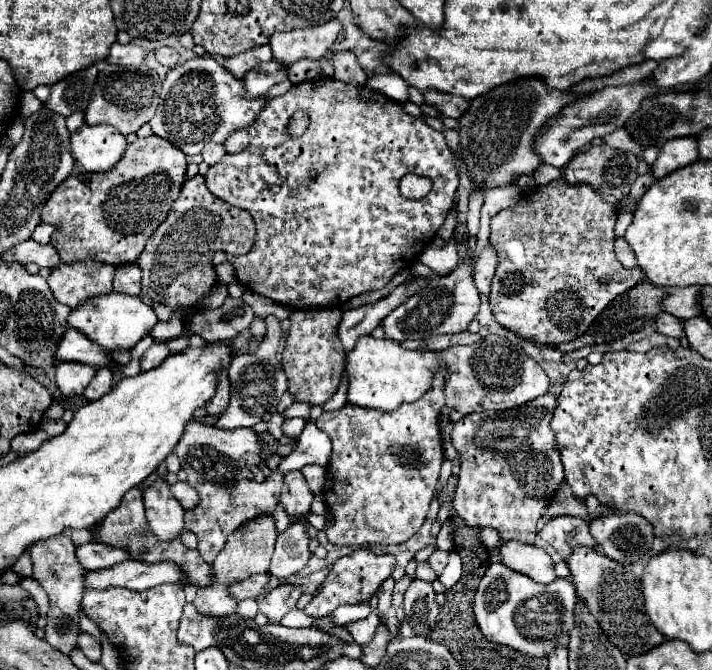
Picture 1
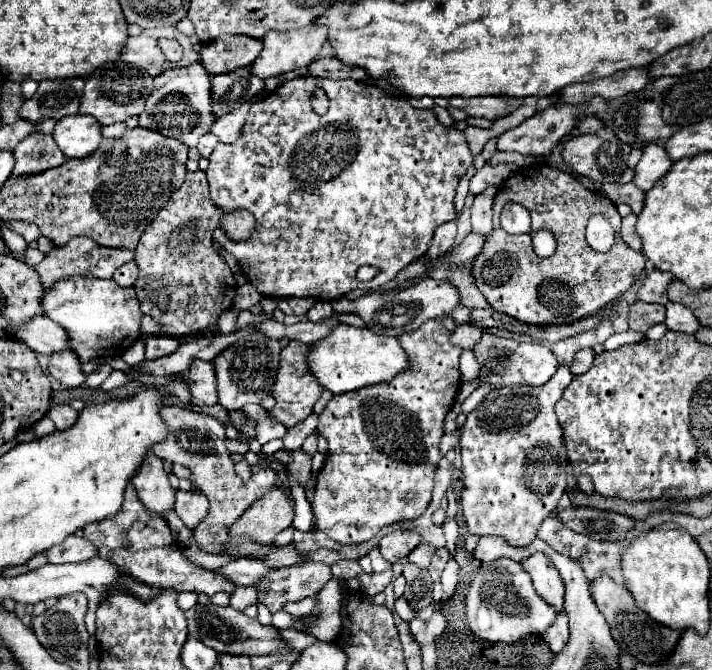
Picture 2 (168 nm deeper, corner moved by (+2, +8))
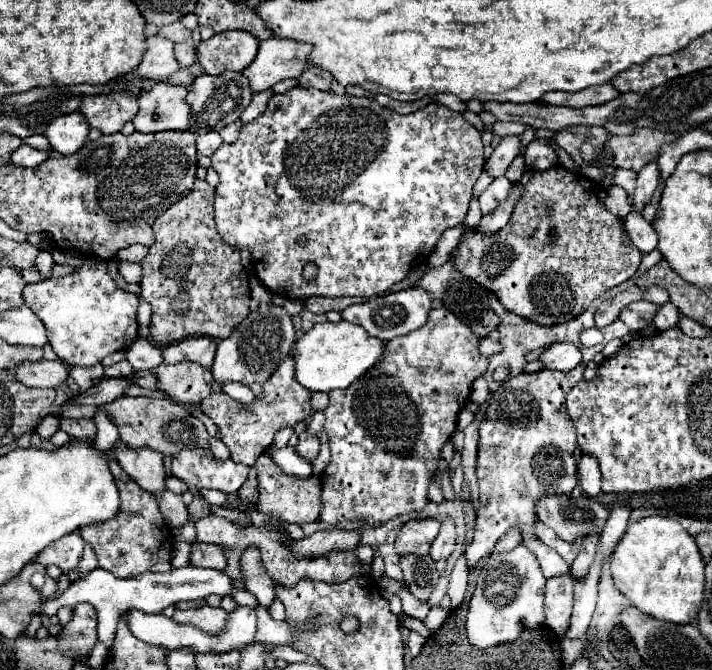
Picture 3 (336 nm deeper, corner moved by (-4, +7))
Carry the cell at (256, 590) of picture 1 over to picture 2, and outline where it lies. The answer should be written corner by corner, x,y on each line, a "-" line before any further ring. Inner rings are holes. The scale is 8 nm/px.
132,485
126,487
122,509
116,515
90,523
84,529
86,529
86,539
96,545
102,559
108,559
118,567
128,569
136,581
148,583
150,587
172,587
176,591
196,591
206,595
214,595
220,591
232,595
236,589
236,585
220,571
210,571
206,567
188,561
186,555
180,551
180,545
172,535
166,519
150,515
138,501
136,489

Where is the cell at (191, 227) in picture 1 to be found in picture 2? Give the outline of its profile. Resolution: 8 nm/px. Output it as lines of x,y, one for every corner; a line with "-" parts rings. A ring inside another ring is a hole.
188,171
186,181
174,191
158,217
142,233
134,251
140,275
134,283
140,309
162,325
164,335
184,337
216,325
218,315
232,305
236,281
222,255
214,249
214,229
224,229
232,241
252,235
256,219
250,211
220,211
210,199
206,173

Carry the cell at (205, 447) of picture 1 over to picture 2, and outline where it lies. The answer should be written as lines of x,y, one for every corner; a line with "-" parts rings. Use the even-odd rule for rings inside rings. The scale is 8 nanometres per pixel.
164,407
162,409
162,417
170,429
168,437
162,443
156,443
152,447
154,455
158,455
160,459
166,461
174,461
174,463
182,463
184,467
190,469
190,479
192,483
208,497
210,501
210,509
208,515
198,523
198,527
194,529
194,539
198,543
198,547
204,553
210,555
218,555
224,549
226,543
226,529
256,501
260,499
276,481
276,473
272,473
268,479
250,479
248,483
244,483
236,471
234,471
234,461
232,461
232,453
226,449
226,429
224,425
206,415
206,413
196,413
190,409
180,409
180,407

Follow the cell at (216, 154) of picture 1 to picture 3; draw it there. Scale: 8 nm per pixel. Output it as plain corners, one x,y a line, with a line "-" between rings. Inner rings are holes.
208,132
208,134
200,136
196,140
196,144
198,144
198,152
202,152
206,156
212,156
218,150
218,146
222,144
222,138
220,138
218,132

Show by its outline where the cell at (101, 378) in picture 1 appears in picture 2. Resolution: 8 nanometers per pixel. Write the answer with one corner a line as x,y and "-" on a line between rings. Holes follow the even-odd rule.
100,365
96,371
92,371
90,375
88,375
88,379
86,379
86,385
88,387
92,387
92,389
96,389
96,387
100,387
102,383
104,383
104,379
110,375
110,371
112,371
112,367
110,365

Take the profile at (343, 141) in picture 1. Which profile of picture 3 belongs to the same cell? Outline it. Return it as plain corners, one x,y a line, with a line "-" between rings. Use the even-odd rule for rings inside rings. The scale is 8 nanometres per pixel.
292,88
286,94
274,94
268,102
268,110
258,116
256,120
248,122
242,126
242,132
238,136
236,142
232,144
222,144
214,154
212,154
212,168
218,172
220,182
216,186
216,226
220,236
224,238
224,242
238,246
238,248
250,248
252,252
252,264
254,264
254,272
256,276
262,280
262,284
274,292
274,294
282,294
286,298
292,300
304,300
310,296
326,296
326,298
338,298
338,296
360,296
360,298
372,298
378,294
384,294
390,290
390,286
394,286
396,282
400,282
402,278
406,278
406,274
410,272
410,268
418,268
424,264
424,254
426,254
426,262
438,242
438,238
444,234
444,230
454,228
458,224
464,222
464,216
468,212
468,204
472,198
472,186
478,180
478,176
482,174
482,166
484,166
484,146
482,146
482,136
480,132
464,120
464,116
460,112
454,112
442,104
428,104
426,108
412,112
412,114
398,114
394,110
388,110
384,106
380,106
374,98
358,98
358,96
350,96
350,94
336,94
332,90
306,90
306,88
-
294,142
294,176
288,168
288,150
-
282,180
282,192
278,196
278,184
-
300,234
308,236
308,244
306,246
298,246
296,238
-
312,262
316,264
316,278
306,282
306,278
302,276
304,266

